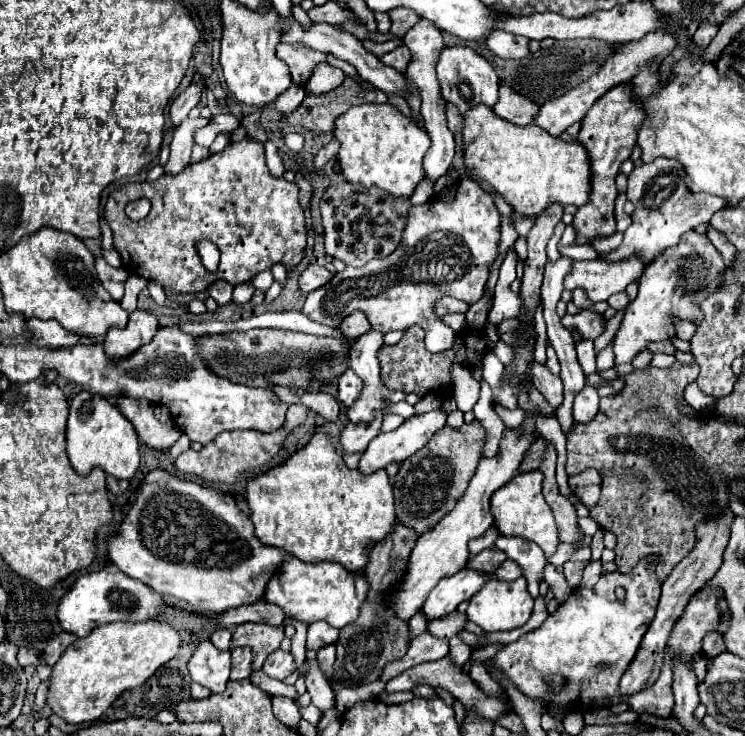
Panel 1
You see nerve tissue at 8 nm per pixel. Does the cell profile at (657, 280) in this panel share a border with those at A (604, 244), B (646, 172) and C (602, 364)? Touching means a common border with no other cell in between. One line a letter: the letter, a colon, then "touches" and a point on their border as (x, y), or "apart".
A: apart
B: touches (670, 246)
C: touches (614, 353)

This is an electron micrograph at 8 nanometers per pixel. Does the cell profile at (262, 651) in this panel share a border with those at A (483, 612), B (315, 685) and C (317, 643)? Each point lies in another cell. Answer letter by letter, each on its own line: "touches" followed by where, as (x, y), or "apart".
A: apart
B: apart
C: apart

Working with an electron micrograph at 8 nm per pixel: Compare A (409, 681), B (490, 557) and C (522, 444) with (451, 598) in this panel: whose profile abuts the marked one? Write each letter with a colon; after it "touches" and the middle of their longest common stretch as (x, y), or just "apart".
A: apart
B: touches (479, 570)
C: touches (437, 583)

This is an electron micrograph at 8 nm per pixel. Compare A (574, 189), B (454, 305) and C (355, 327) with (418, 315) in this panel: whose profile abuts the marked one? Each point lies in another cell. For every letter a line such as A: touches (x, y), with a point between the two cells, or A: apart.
A: touches (474, 180)
B: touches (450, 297)
C: touches (352, 312)

